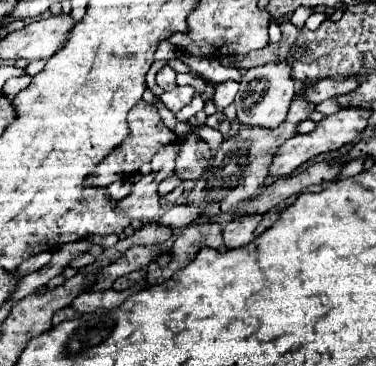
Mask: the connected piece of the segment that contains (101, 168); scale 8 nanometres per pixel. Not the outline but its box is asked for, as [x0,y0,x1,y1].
[86,100,176,188]

